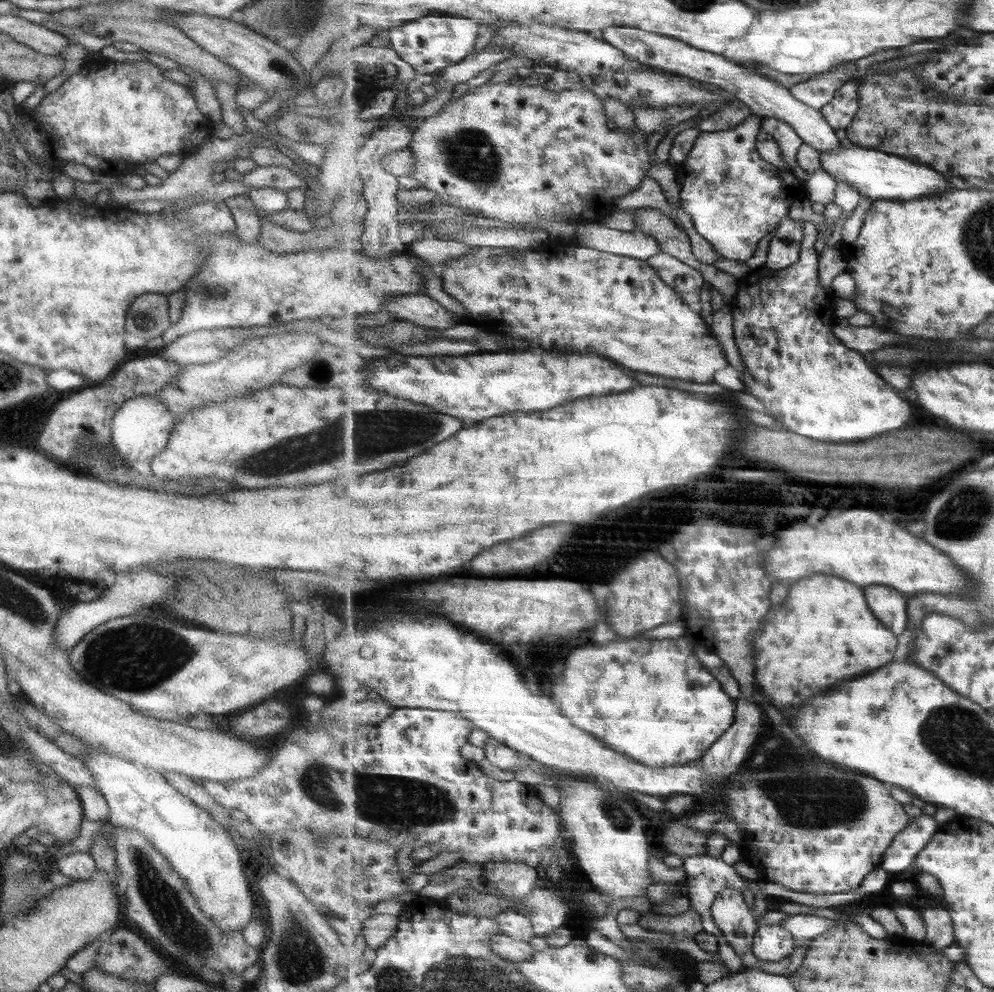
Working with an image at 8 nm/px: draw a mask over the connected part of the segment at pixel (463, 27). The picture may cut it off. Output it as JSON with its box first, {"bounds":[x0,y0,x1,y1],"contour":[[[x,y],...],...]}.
{"bounds":[389,15,484,75],"contour":[[[426,15],[389,32],[393,48],[404,60],[416,68],[419,75],[438,74],[450,66],[463,62],[476,48],[476,40],[484,33],[484,26],[478,21],[462,15]]]}

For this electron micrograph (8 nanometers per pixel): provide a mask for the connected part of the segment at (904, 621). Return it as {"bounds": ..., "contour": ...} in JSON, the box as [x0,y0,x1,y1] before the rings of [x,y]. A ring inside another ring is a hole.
{"bounds":[866,585,910,636],"contour":[[[873,585],[866,588],[866,597],[877,614],[890,630],[898,636],[909,628],[909,600],[910,596],[895,590],[893,587]]]}

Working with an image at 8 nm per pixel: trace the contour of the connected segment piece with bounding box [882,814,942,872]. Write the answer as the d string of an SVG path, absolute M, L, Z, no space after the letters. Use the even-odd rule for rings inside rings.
M930 814L916 817L915 821L894 840L886 851L882 867L888 872L904 872L912 868L916 857L930 844L942 828Z

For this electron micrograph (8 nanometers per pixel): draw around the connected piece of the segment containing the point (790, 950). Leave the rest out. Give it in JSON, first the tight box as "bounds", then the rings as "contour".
{"bounds":[755,925,797,962],"contour":[[[784,925],[761,926],[755,938],[758,958],[770,962],[784,961],[797,951],[797,936]]]}

